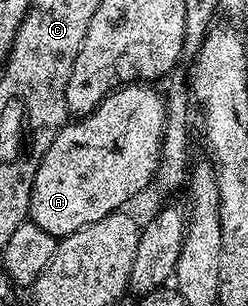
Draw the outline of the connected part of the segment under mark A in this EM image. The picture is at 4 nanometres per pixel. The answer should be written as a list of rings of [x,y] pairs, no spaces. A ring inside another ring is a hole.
[[[141,82],[122,85],[105,97],[98,107],[90,112],[90,114],[69,122],[59,129],[53,146],[49,146],[49,150],[45,150],[45,158],[41,158],[41,166],[37,166],[37,178],[33,178],[33,186],[31,187],[31,211],[29,213],[29,218],[37,226],[41,226],[41,230],[45,230],[49,235],[56,238],[62,238],[69,234],[73,234],[77,230],[81,230],[85,226],[89,226],[93,222],[105,218],[111,212],[120,211],[124,206],[127,206],[127,203],[129,203],[138,192],[145,191],[150,184],[153,184],[155,180],[155,171],[159,168],[159,151],[163,145],[167,105],[166,99],[162,96],[162,93],[157,93],[151,88],[154,87]]]

